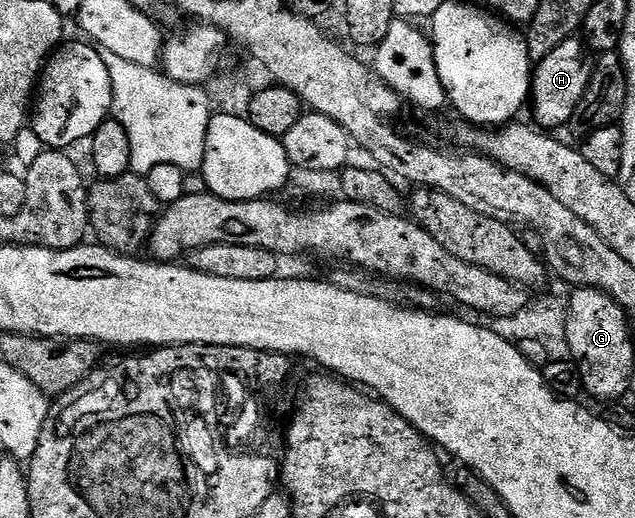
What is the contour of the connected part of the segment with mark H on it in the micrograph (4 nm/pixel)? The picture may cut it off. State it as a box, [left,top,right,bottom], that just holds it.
[530,36,595,131]

